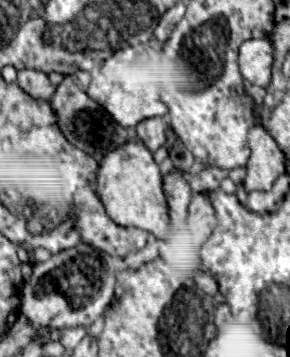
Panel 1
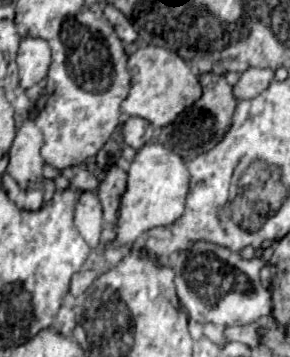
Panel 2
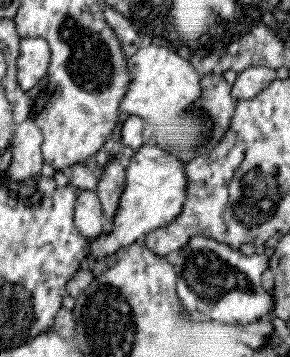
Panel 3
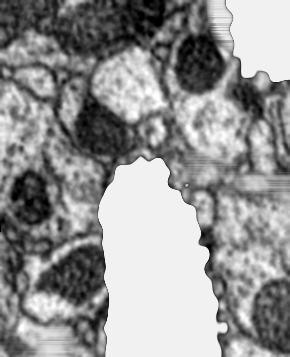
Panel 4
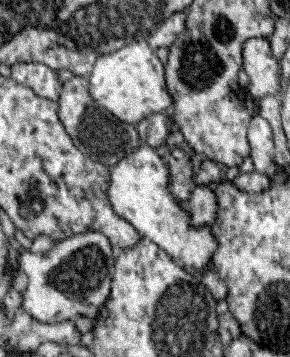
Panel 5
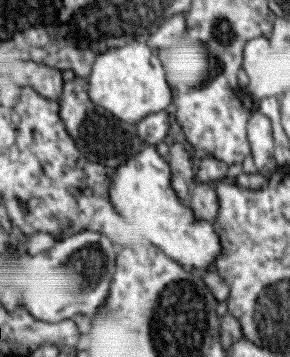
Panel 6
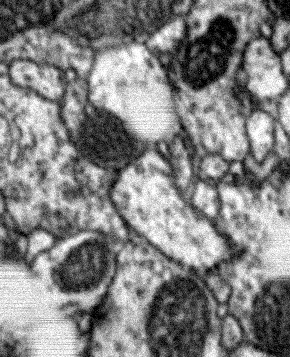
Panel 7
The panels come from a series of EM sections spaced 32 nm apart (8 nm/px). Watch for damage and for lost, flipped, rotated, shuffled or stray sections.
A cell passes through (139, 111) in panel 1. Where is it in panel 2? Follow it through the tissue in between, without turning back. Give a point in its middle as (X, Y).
(161, 85)

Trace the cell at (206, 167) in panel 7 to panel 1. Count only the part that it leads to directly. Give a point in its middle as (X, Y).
(209, 179)

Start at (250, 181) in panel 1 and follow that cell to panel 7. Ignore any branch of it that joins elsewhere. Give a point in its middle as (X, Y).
(260, 126)

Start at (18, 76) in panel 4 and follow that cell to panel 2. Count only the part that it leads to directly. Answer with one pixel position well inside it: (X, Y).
(249, 85)

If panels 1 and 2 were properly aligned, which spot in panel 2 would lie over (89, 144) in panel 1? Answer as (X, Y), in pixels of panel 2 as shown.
(200, 144)

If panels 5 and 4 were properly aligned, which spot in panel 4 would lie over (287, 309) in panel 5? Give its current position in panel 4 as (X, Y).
(287, 309)

